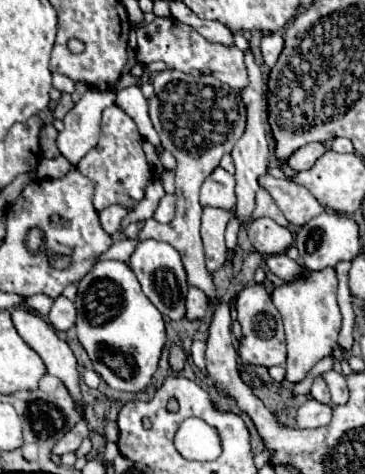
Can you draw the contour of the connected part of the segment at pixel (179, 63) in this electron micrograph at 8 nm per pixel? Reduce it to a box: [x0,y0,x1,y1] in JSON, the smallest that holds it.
[137,17,247,89]

